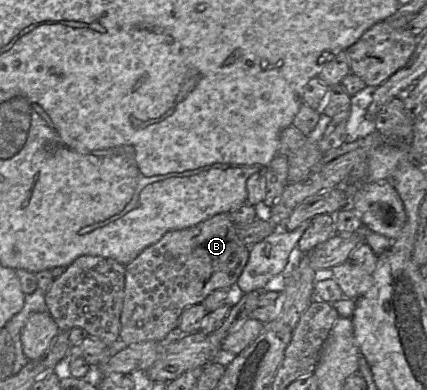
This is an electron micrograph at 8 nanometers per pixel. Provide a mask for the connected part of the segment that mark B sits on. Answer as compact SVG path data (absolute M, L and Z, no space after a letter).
M219 213L195 226L172 230L125 264L120 339L126 344L161 342L177 331L183 310L200 304L213 291L229 289L249 259L250 247L238 238L228 213Z

